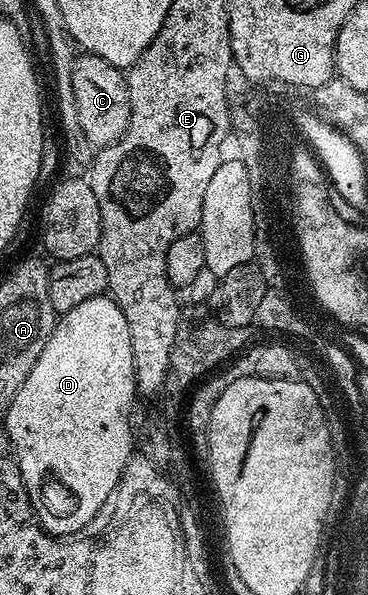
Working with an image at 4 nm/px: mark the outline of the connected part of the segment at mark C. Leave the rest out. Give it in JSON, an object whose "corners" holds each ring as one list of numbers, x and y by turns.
{"corners":[[86,52,77,57,71,83,74,84,76,122,81,137,94,148,117,142,129,124,128,81,125,73,101,57]]}

